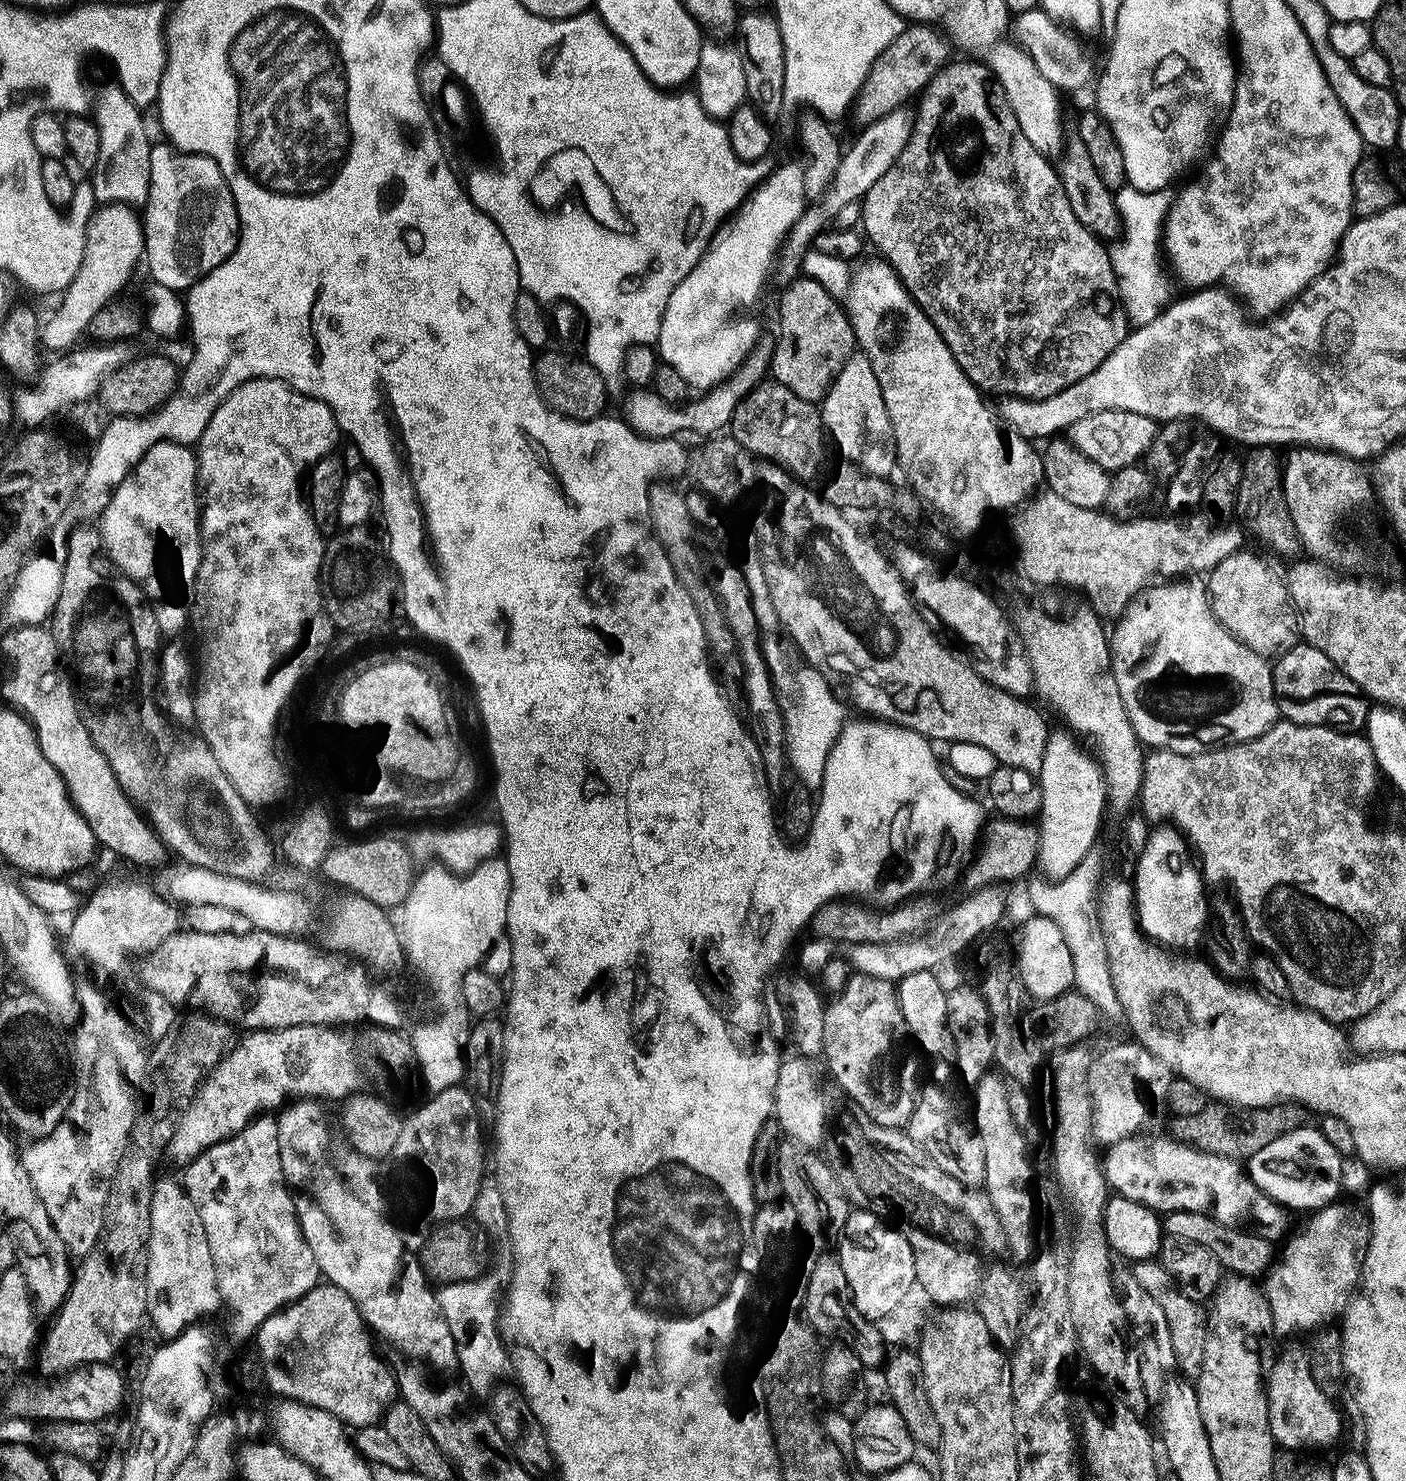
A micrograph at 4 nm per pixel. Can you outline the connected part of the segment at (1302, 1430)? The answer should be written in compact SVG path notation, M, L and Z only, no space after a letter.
M1305 1347L1294 1348L1277 1359L1275 1370L1268 1382L1268 1405L1270 1406L1270 1428L1277 1447L1285 1451L1306 1452L1308 1448L1328 1448L1334 1445L1342 1434L1342 1416L1335 1405L1335 1399L1328 1396L1314 1379L1310 1358Z

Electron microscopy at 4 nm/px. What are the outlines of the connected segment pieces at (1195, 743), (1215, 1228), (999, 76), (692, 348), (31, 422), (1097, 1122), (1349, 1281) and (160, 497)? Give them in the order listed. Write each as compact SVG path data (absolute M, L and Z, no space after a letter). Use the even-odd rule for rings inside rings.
M1184 578L1179 582L1164 582L1159 586L1153 586L1132 602L1128 611L1119 617L1116 633L1110 636L1112 649L1112 672L1116 675L1118 690L1122 694L1122 702L1128 711L1128 720L1134 726L1137 738L1141 745L1152 750L1177 752L1183 756L1200 756L1203 752L1217 752L1220 748L1233 748L1236 744L1248 744L1252 740L1262 738L1281 719L1280 707L1276 704L1276 691L1274 690L1274 678L1272 677L1273 665L1263 656L1254 654L1246 646L1242 646L1216 621L1216 615L1212 609L1212 600L1208 596L1208 586L1200 578Z
M1170 1212L1163 1217L1162 1223L1165 1233L1171 1239L1185 1240L1191 1244L1206 1246L1206 1250L1210 1250L1210 1254L1214 1254L1214 1258L1218 1258L1218 1262L1223 1266L1225 1273L1236 1278L1259 1281L1273 1267L1278 1256L1277 1249L1276 1252L1272 1249L1275 1248L1273 1241L1264 1240L1261 1236L1226 1226L1206 1214Z
M1015 43L1000 44L986 57L986 63L996 77L996 83L1006 94L1008 105L1014 110L1014 118L1018 118L1018 126L1022 126L1022 134L1030 138L1030 146L1049 158L1055 157L1065 147L1064 116L1060 113L1061 93L1042 78L1038 66L1028 57L1028 53Z
M788 164L785 168L778 169L773 176L765 175L739 211L712 237L700 265L680 283L678 290L674 290L662 322L658 349L660 348L660 356L664 359L661 361L667 367L678 370L678 374L686 378L689 389L701 388L700 392L705 394L727 383L761 343L759 326L740 316L740 312L754 307L763 298L764 287L767 286L768 279L774 276L774 269L784 245L788 243L788 236L804 216L810 188L808 184L804 185L806 172L801 165L800 168L796 164Z
M90 346L81 347L61 355L48 369L43 369L42 375L31 386L24 386L20 393L14 396L14 416L17 421L25 424L25 429L36 430L47 422L51 416L60 411L71 409L75 404L91 401L99 393L102 382L110 374L129 363L130 356L124 346Z
M1129 1042L1112 1048L1094 1064L1092 1101L1094 1102L1094 1135L1097 1145L1111 1146L1145 1131L1144 1123L1156 1100L1167 1101L1174 1074L1154 1054L1140 1044Z
M1344 1203L1329 1204L1327 1208L1322 1208L1315 1213L1309 1219L1312 1221L1296 1237L1293 1235L1283 1245L1285 1248L1284 1252L1282 1248L1279 1263L1267 1273L1268 1284L1263 1285L1263 1290L1274 1314L1277 1337L1292 1336L1295 1332L1312 1334L1317 1330L1324 1330L1335 1325L1332 1323L1335 1320L1337 1323L1343 1317L1349 1306L1352 1305L1352 1299L1359 1292L1364 1279L1364 1263L1372 1245L1372 1221L1367 1211L1359 1212L1358 1209L1351 1208L1350 1205Z
M128 476L112 495L110 506L101 513L100 533L104 540L105 551L120 569L135 582L145 595L157 600L167 599L174 592L193 589L201 570L204 557L203 536L200 521L202 502L199 486L152 486L152 482L133 480Z

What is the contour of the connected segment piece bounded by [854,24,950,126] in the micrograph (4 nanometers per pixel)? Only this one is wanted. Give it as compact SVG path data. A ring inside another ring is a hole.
M926 24L905 27L898 39L874 62L866 78L864 88L857 96L854 105L854 116L860 126L867 126L886 118L886 114L896 112L909 102L915 101L942 69L948 67L950 41L943 31Z

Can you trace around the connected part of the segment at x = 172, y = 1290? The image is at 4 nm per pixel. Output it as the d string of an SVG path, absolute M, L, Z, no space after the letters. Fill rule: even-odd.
M157 1179L152 1190L152 1225L148 1243L148 1320L164 1335L165 1341L177 1340L207 1316L222 1308L210 1258L202 1214L188 1196L179 1179Z

